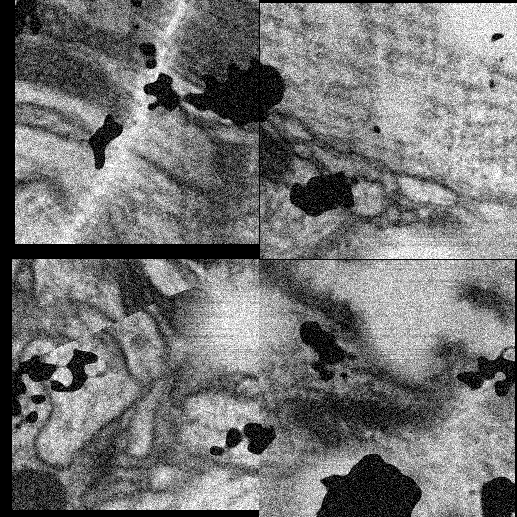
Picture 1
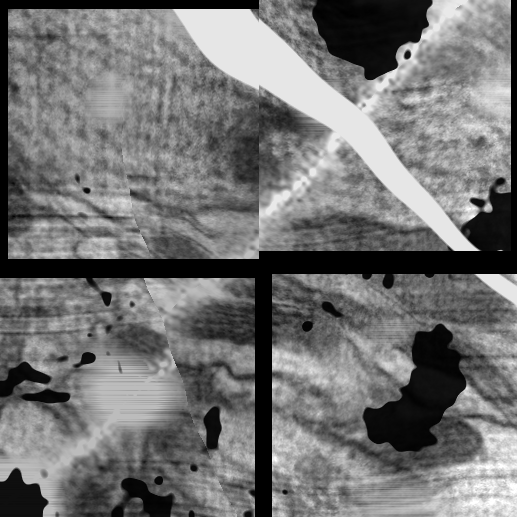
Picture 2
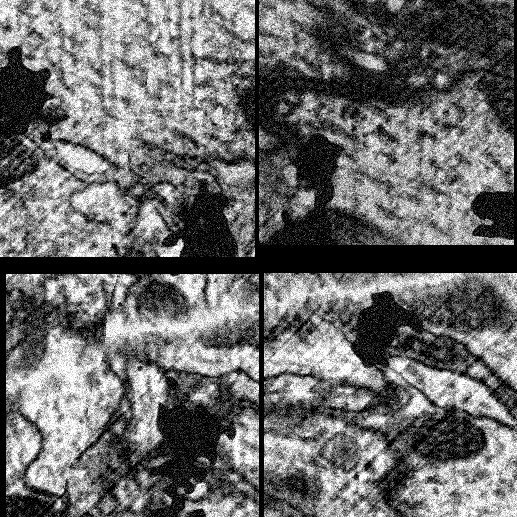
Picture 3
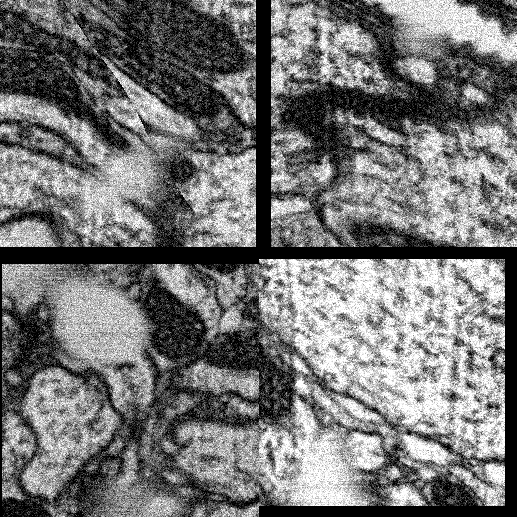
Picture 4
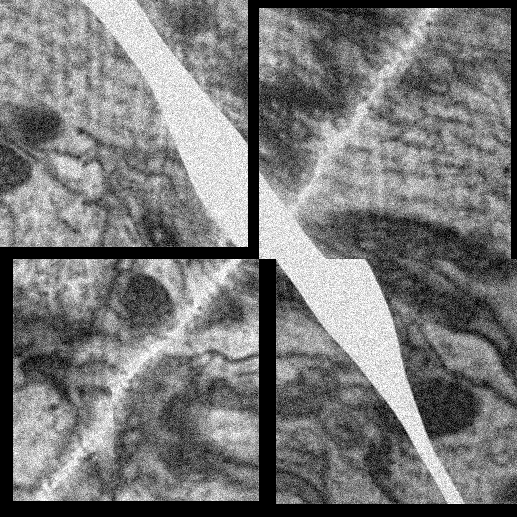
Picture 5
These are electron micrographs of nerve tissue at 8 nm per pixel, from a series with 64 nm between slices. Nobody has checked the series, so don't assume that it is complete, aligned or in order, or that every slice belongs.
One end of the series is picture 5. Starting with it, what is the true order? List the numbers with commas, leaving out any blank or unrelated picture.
5, 3, 2, 4, 1

